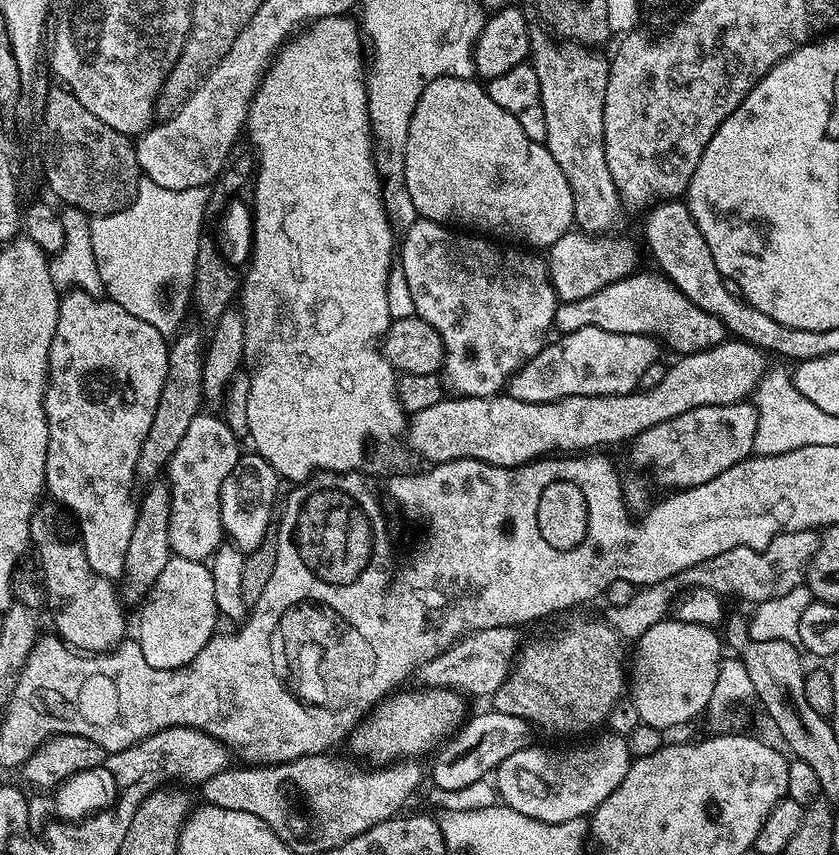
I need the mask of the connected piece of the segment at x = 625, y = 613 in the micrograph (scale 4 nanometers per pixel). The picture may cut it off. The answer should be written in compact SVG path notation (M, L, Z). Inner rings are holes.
M803 528L797 532L780 532L765 548L726 550L706 562L686 569L685 572L680 573L678 579L663 580L657 584L641 587L634 594L634 598L626 602L626 606L607 609L607 623L611 624L621 641L635 642L646 630L669 615L681 589L709 588L720 593L724 598L737 596L740 600L749 600L752 606L780 598L805 583L808 564L819 545L820 532Z

